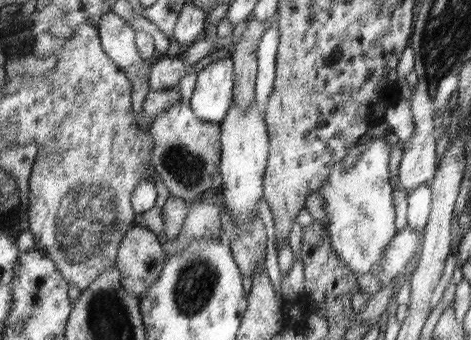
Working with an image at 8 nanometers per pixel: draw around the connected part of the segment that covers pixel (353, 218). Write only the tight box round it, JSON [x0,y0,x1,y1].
[318,139,395,276]

